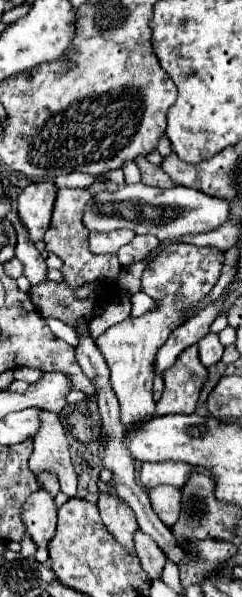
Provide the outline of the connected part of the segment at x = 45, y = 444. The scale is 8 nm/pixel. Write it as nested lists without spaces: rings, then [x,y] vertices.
[[[42,413],[42,419],[42,427],[34,439],[30,471],[34,471],[36,479],[40,473],[54,473],[62,483],[62,491],[68,497],[76,497],[76,473],[64,428],[54,413]]]

